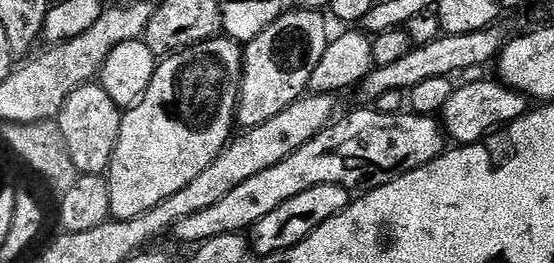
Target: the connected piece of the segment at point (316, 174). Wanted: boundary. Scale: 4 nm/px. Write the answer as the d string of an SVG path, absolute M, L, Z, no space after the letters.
M373 107L361 108L365 109L355 110L342 121L334 120L318 137L287 155L283 163L275 163L275 167L267 167L267 171L259 171L259 175L239 183L239 187L219 199L219 203L204 211L195 211L195 215L187 215L187 219L179 219L175 227L178 239L193 247L207 239L215 239L215 235L244 234L252 230L263 215L275 211L279 203L287 203L287 199L299 195L299 191L307 191L307 187L319 183L335 183L350 191L377 189L404 173L431 163L446 148L447 141L436 116L412 111L383 114Z

